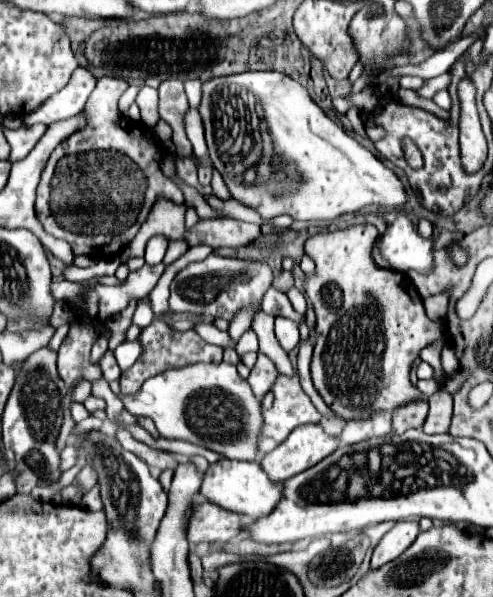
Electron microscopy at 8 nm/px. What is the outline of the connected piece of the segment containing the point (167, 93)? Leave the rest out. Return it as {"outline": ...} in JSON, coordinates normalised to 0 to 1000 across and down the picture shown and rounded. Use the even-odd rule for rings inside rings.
{"outline":[[[361,132],[329,136],[320,156],[325,156],[325,196],[349,213],[349,236],[361,250],[361,260],[385,260],[389,246],[373,219],[373,193],[381,189],[385,176],[373,156],[373,139]]]}

